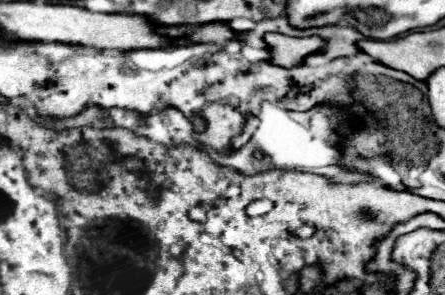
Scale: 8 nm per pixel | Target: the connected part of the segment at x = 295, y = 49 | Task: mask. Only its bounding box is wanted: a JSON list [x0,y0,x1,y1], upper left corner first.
[265,34,323,68]

